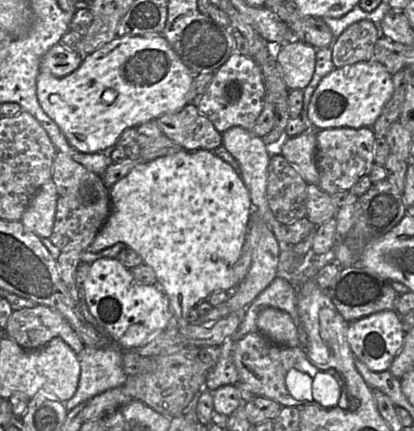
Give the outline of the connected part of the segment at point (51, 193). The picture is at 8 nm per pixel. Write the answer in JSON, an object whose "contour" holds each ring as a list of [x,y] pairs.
{"contour":[[[50,178],[32,198],[21,223],[40,238],[49,238],[54,227],[58,197],[56,185]]]}

